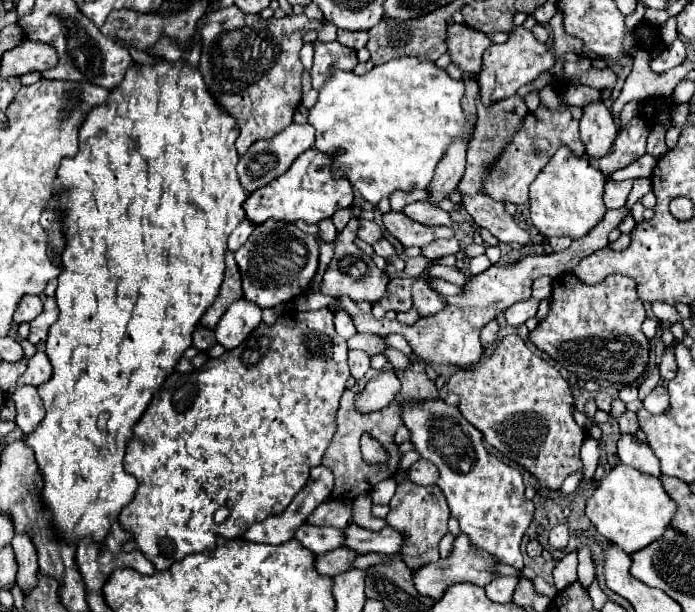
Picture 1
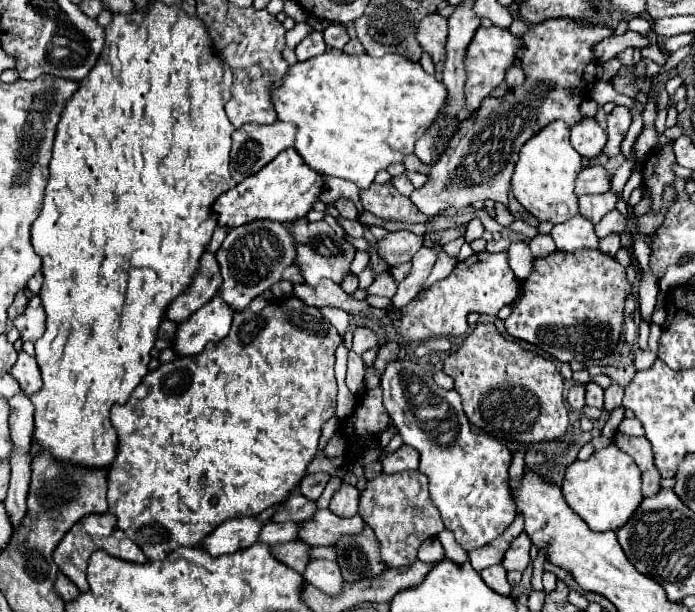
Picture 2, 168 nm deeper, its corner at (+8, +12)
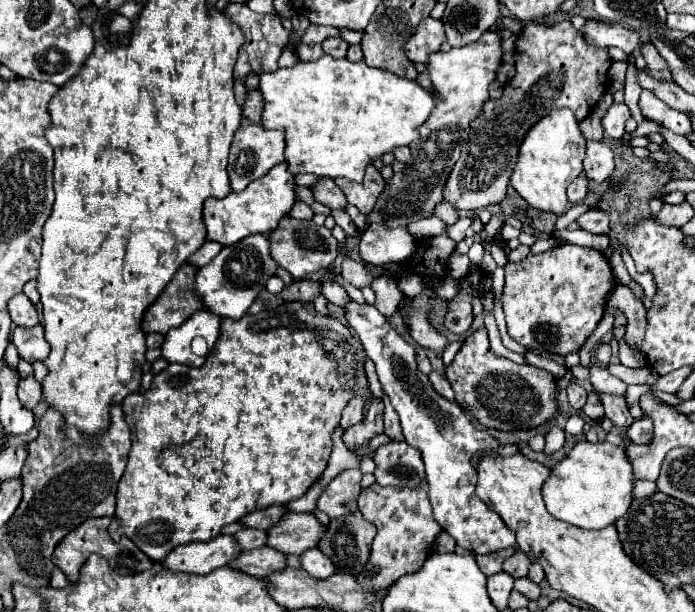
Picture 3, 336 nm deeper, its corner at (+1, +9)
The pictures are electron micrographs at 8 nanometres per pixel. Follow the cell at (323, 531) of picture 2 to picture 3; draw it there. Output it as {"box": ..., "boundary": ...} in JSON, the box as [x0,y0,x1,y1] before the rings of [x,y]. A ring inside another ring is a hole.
{"box":[268,513,326,553],"boundary":[[[288,513],[276,527],[268,531],[268,545],[284,553],[304,553],[318,547],[326,525],[322,525],[312,513]]]}

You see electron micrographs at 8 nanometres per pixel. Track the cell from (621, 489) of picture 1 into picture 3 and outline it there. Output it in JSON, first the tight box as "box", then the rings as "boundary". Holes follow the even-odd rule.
{"box":[542,441,634,529],"boundary":[[[578,441],[568,457],[552,469],[542,493],[550,515],[556,519],[580,529],[602,529],[614,525],[618,517],[626,515],[630,509],[634,499],[634,473],[622,447],[612,443]]]}

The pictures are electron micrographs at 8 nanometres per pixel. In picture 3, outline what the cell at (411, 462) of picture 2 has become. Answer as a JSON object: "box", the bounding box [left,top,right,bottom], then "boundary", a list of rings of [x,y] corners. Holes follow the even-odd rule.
{"box":[376,441,424,487],"boundary":[[[392,441],[376,449],[376,483],[414,487],[424,479],[424,463],[420,451],[410,447],[406,441]]]}

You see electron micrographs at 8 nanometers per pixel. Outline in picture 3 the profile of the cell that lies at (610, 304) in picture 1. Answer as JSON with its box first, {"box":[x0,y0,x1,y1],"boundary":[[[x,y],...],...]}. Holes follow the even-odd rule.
{"box":[502,243,616,357],"boundary":[[[564,243],[540,255],[528,255],[522,263],[508,263],[504,269],[506,269],[506,285],[502,295],[502,307],[510,337],[534,351],[548,351],[562,357],[566,357],[572,351],[580,351],[584,347],[588,337],[596,331],[598,323],[602,321],[606,311],[606,299],[616,287],[612,267],[604,257],[604,253],[570,243]]]}

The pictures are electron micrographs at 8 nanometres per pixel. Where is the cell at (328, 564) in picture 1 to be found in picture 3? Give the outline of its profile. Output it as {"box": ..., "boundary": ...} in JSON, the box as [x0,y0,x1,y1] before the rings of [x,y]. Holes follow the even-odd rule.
{"box":[230,547,286,577],"boundary":[[[260,547],[254,551],[244,551],[240,553],[230,567],[238,567],[240,571],[248,573],[248,575],[256,575],[256,577],[268,577],[276,571],[284,571],[286,569],[286,557],[280,551],[274,551],[272,547]]]}

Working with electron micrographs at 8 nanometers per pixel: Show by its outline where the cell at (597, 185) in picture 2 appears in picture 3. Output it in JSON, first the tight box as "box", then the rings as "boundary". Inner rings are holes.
{"box":[568,177,588,203],"boundary":[[[578,177],[568,185],[568,199],[572,203],[584,201],[586,195],[588,195],[588,179],[586,177]]]}

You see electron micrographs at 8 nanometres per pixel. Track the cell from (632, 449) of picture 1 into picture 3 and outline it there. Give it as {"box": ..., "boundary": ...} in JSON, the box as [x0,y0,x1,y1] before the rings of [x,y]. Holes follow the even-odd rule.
{"box":[628,417,654,443],"boundary":[[[644,417],[644,419],[638,419],[630,425],[628,429],[628,437],[634,441],[634,443],[650,443],[654,431],[652,431],[652,419]]]}

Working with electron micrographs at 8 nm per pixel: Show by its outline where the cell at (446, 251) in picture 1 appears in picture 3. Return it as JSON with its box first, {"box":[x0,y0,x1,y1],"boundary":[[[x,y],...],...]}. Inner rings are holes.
{"box":[360,223,416,265],"boundary":[[[370,223],[370,227],[362,233],[360,241],[360,257],[366,263],[384,265],[384,263],[406,263],[414,257],[416,241],[406,231],[406,227],[388,229],[378,223]]]}

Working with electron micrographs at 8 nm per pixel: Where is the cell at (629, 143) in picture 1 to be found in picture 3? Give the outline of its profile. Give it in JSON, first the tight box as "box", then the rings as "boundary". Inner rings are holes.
{"box":[602,103,632,139],"boundary":[[[612,103],[612,107],[608,109],[606,117],[602,119],[604,131],[606,131],[612,139],[620,139],[620,137],[626,133],[624,125],[626,125],[626,121],[628,121],[630,117],[632,117],[632,115],[630,115],[630,109],[628,109],[624,103]]]}

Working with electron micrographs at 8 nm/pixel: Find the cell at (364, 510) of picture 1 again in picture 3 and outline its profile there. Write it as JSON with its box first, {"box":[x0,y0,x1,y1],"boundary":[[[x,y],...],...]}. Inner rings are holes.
{"box":[318,469,362,519],"boundary":[[[360,469],[342,471],[318,499],[318,509],[324,511],[330,519],[352,513],[352,507],[358,505],[358,495],[362,491],[360,479]]]}

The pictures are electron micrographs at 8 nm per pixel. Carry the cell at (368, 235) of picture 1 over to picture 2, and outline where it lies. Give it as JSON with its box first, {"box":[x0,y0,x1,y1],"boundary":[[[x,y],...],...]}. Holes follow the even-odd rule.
{"box":[333,198,357,220],"boundary":[[[339,198],[339,200],[333,202],[333,206],[339,210],[339,214],[341,214],[343,218],[357,220],[357,208],[355,208],[355,204],[353,204],[351,200],[347,200],[347,198]]]}

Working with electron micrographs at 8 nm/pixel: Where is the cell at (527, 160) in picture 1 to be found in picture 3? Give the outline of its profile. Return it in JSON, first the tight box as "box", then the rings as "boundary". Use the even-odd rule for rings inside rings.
{"box":[444,21,612,211],"boundary":[[[560,21],[552,27],[542,23],[526,23],[516,39],[516,77],[504,87],[500,99],[490,99],[482,115],[472,123],[466,143],[462,143],[462,157],[454,165],[446,187],[444,201],[456,211],[478,211],[506,199],[506,189],[518,147],[526,131],[554,109],[572,109],[578,121],[586,119],[600,95],[606,91],[608,69],[612,65],[606,47],[586,45],[584,35],[572,23]]]}

